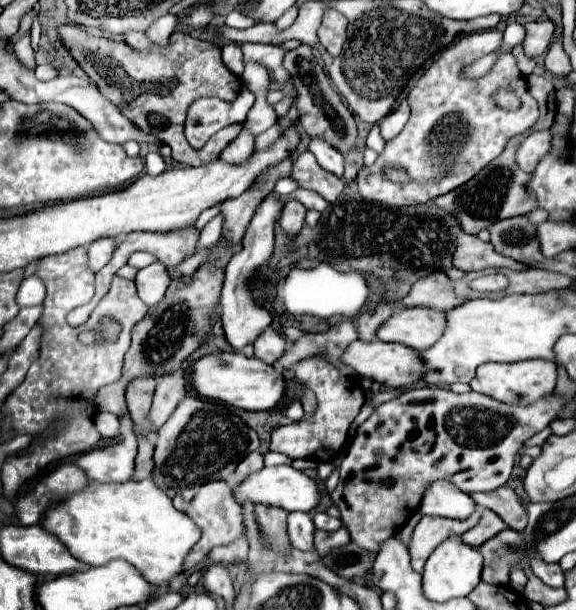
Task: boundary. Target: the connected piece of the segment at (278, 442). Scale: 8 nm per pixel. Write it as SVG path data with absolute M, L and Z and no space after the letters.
M316 355L316 357L308 357L308 359L300 361L296 365L294 373L308 389L314 391L314 395L318 399L318 409L310 419L302 419L302 421L274 429L268 449L276 451L276 453L284 453L290 459L332 461L346 441L350 423L360 413L360 409L366 401L364 389L360 387L360 383L356 379L342 375L334 365L330 365L330 361L324 355Z

